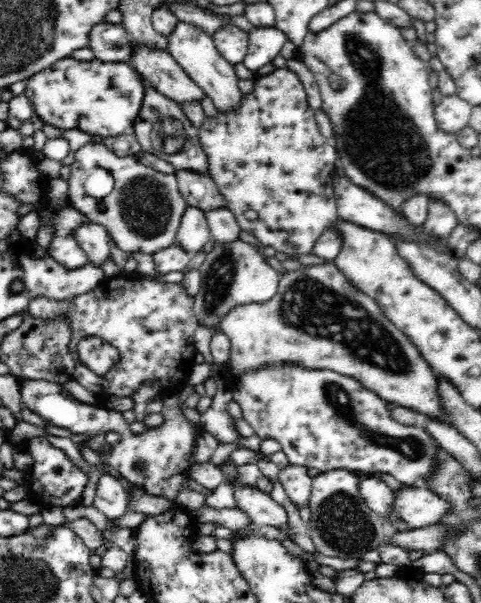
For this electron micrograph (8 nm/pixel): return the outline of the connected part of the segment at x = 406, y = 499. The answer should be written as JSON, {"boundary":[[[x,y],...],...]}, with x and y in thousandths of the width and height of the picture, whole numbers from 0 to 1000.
{"boundary":[[[844,806],[842,813],[823,816],[821,821],[825,831],[813,859],[842,879],[915,869],[942,851],[936,831],[917,828],[884,806]]]}

